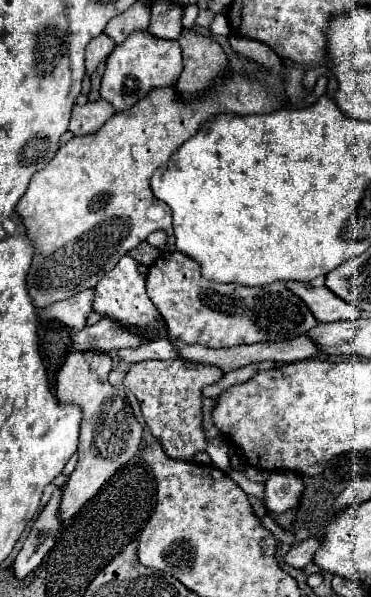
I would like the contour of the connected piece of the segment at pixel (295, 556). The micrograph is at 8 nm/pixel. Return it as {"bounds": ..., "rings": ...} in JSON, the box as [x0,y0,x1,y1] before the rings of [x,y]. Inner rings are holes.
{"bounds":[283,536,321,568],"rings":[[[311,536],[299,544],[293,544],[291,550],[283,556],[283,562],[291,568],[303,568],[313,560],[313,552],[319,548],[319,544],[321,544],[319,536]]]}

